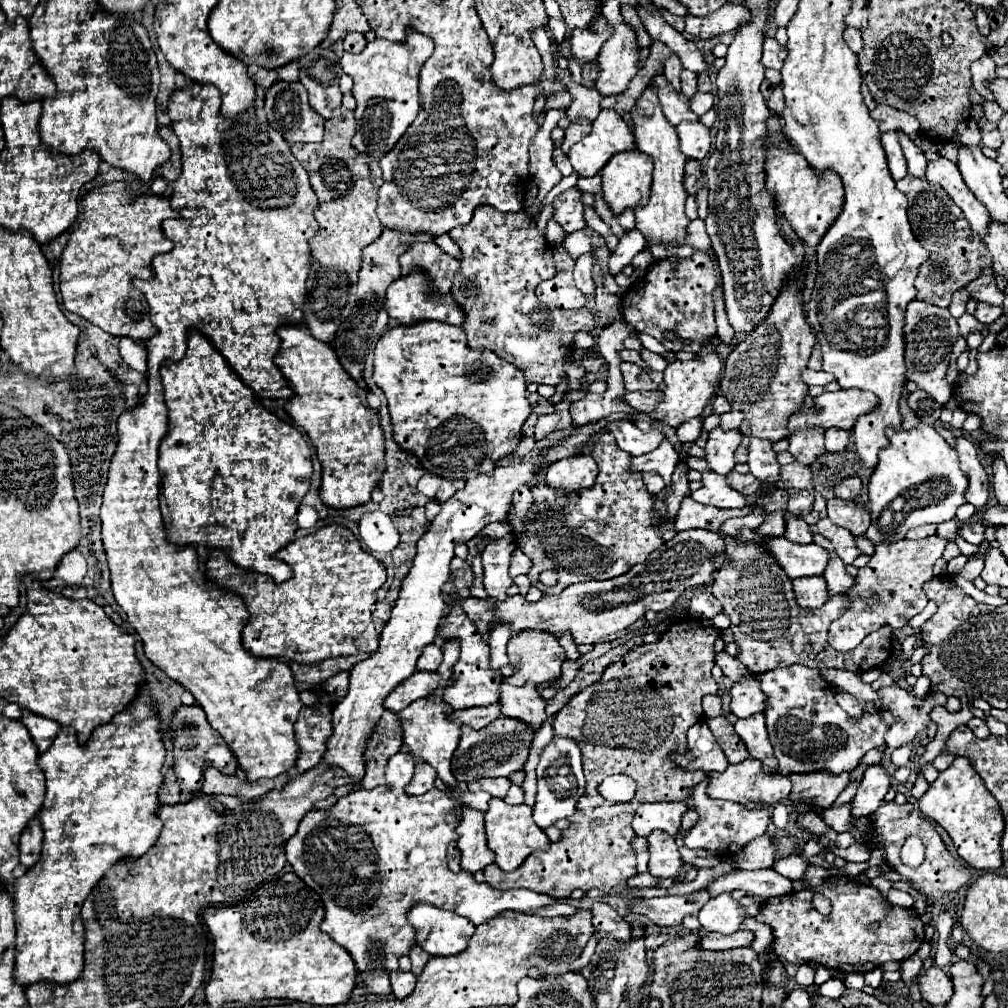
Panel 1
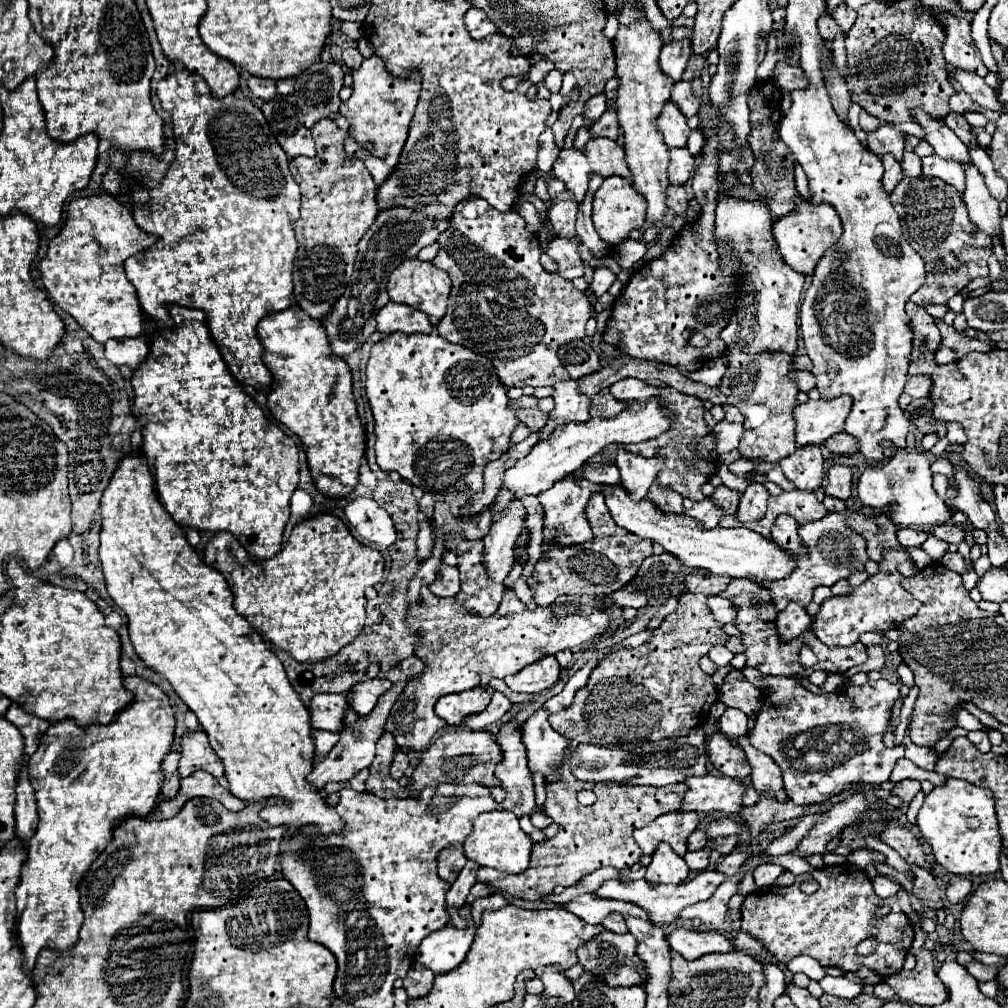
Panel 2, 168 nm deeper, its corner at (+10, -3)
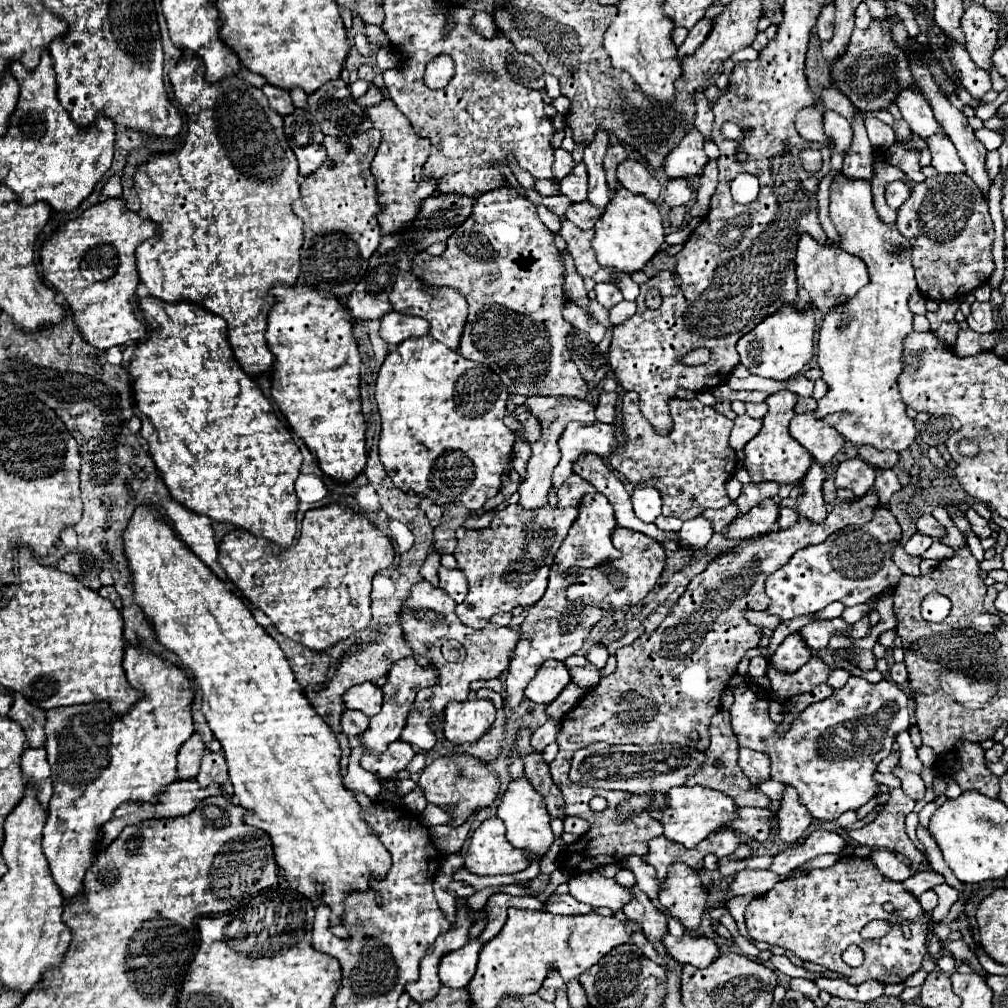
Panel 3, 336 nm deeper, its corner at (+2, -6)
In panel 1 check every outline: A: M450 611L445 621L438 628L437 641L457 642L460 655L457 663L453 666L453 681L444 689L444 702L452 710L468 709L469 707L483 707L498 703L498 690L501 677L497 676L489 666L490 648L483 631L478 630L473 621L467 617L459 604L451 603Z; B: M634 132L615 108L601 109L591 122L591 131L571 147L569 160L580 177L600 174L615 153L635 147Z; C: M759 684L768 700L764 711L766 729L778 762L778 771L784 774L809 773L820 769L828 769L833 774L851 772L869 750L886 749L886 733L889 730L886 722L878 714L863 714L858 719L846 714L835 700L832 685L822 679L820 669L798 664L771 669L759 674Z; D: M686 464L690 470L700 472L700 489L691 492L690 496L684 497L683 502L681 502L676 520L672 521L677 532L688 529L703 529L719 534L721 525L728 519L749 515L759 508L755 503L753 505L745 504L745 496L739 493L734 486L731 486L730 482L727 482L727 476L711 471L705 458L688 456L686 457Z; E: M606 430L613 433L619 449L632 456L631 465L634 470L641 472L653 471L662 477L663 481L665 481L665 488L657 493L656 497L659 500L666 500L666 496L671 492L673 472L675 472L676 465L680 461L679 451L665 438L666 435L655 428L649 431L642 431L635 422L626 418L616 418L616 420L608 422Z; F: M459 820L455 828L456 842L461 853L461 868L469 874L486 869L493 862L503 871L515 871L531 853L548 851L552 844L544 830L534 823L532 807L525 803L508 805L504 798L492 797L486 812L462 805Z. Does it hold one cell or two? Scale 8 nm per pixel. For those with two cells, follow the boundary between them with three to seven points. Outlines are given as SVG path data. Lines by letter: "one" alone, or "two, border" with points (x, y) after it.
A: one
B: one
C: one
D: two, border (690, 496), (698, 502), (710, 506), (741, 507), (745, 504)
E: two, border (665, 439), (649, 452), (632, 456)
F: two, border (485, 812), (483, 818), (484, 836), (486, 844), (493, 854), (494, 861)

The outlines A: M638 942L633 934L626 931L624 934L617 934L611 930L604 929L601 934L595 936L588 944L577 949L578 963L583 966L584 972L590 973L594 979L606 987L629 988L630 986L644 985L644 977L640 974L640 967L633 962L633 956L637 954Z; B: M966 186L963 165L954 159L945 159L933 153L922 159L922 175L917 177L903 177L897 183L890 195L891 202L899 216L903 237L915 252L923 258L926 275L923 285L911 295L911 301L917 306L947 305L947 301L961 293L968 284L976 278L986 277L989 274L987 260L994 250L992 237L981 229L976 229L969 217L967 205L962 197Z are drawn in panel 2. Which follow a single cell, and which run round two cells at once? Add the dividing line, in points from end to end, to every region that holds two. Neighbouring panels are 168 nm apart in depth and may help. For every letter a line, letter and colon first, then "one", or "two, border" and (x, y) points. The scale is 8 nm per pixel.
A: one
B: two, border (922, 175), (938, 177), (961, 193)

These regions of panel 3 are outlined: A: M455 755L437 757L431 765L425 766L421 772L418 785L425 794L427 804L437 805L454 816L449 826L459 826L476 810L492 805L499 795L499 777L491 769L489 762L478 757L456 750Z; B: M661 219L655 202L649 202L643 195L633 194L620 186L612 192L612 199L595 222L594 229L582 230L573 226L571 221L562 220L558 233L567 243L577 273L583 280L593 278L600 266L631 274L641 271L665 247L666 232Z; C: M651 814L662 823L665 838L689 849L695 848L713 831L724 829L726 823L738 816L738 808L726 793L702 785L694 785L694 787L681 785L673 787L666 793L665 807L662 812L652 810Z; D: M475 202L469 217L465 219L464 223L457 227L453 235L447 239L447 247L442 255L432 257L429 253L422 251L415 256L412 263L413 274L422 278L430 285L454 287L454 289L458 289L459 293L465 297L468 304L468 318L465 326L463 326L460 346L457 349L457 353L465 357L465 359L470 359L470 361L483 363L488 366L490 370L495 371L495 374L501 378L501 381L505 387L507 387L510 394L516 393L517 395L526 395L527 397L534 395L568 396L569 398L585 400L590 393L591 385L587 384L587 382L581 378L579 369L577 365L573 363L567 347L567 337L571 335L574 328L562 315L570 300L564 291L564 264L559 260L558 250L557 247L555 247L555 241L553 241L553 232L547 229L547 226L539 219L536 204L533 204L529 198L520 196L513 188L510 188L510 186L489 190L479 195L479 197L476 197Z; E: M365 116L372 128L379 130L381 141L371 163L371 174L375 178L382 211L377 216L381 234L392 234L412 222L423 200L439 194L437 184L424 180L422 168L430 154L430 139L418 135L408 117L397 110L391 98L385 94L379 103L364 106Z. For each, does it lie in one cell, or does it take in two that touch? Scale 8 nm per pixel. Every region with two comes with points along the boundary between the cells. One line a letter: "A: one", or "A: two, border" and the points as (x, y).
A: one
B: two, border (594, 229), (591, 245), (595, 258), (600, 265)
C: one
D: one
E: one

